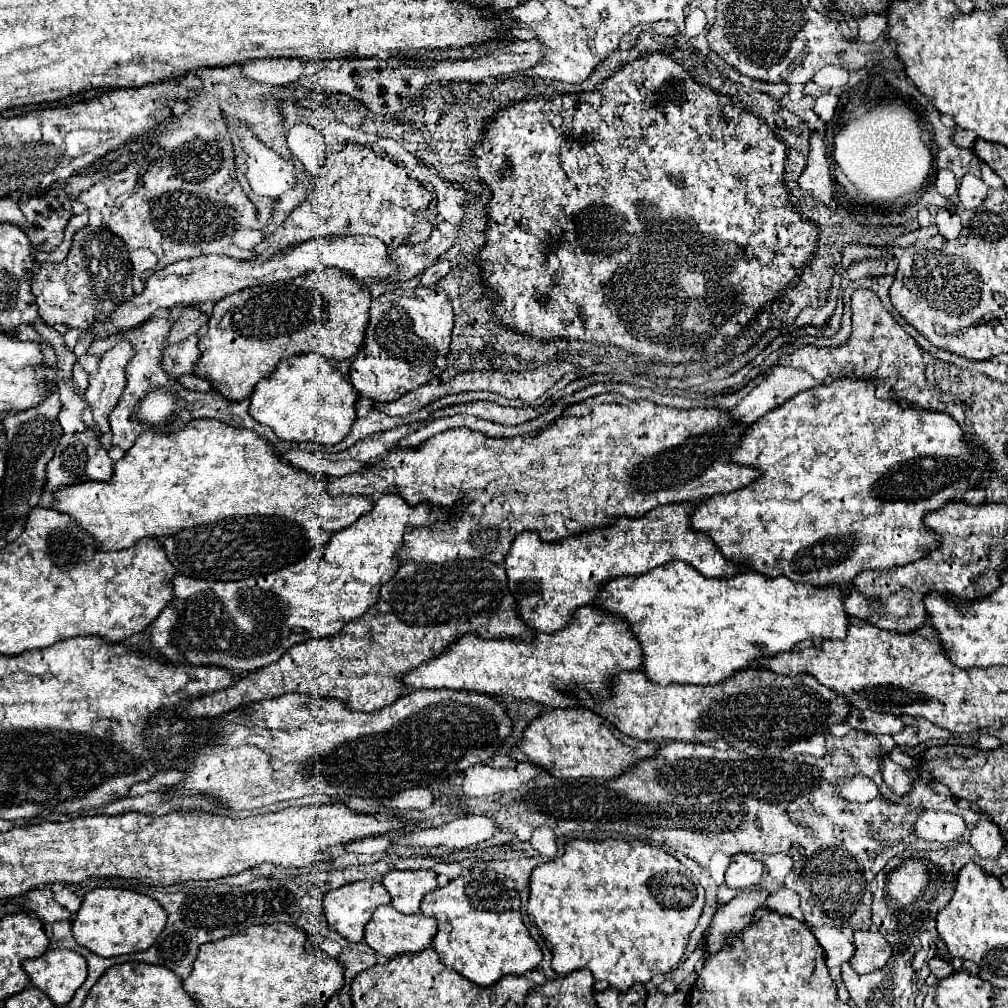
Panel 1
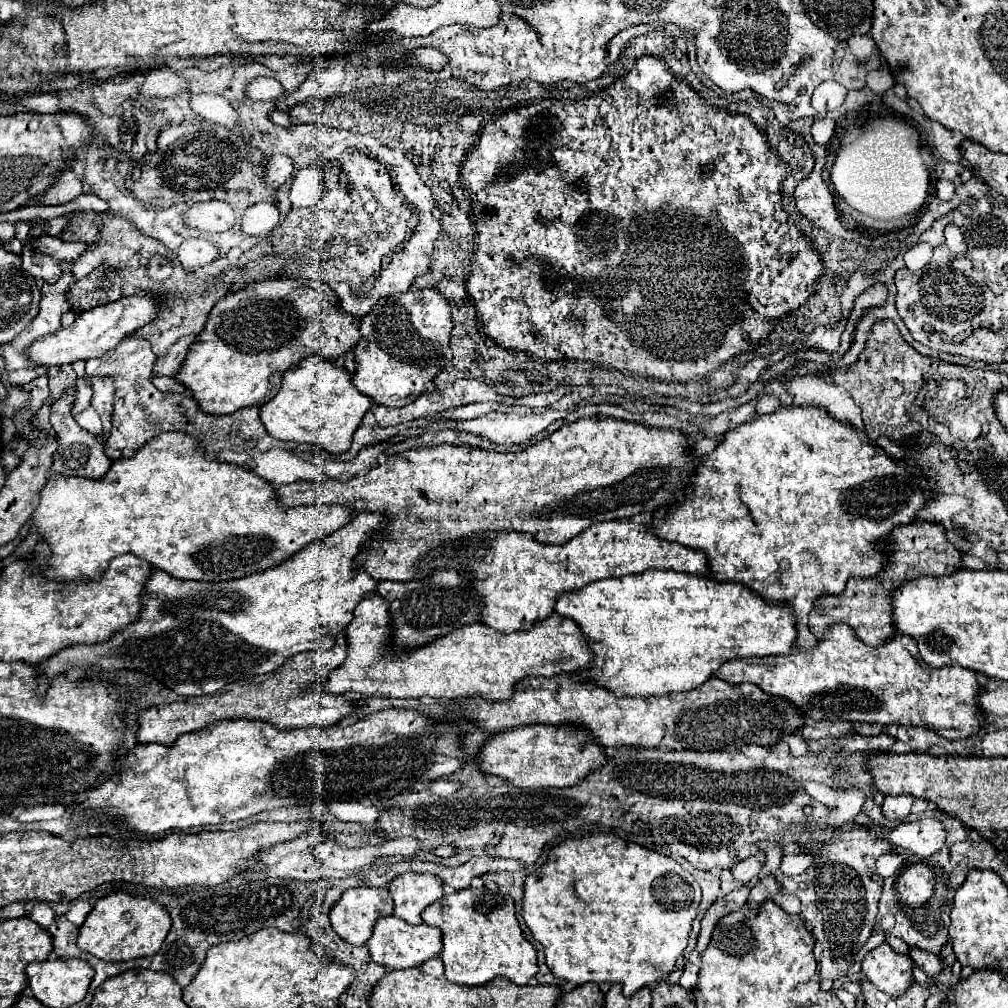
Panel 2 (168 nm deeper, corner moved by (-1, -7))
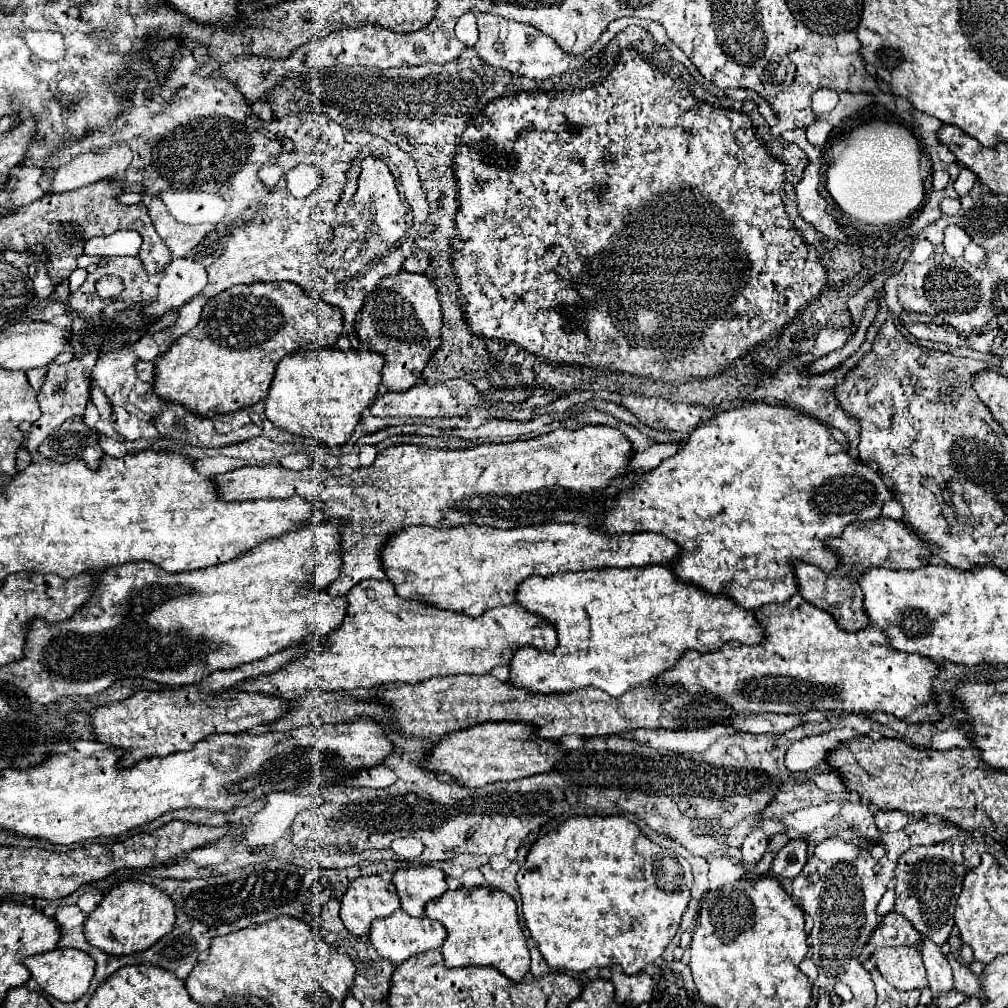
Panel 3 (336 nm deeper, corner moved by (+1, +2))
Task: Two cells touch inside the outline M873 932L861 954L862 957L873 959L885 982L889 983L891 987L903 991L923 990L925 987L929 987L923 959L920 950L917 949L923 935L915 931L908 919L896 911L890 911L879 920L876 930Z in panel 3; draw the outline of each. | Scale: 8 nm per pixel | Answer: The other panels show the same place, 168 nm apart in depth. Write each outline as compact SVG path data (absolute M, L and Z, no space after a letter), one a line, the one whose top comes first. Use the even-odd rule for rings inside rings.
M890 911L884 915L873 932L862 950L862 957L871 958L871 953L882 947L911 946L918 948L923 938L923 935L915 931L912 923L896 911Z
M911 946L882 947L871 953L877 970L891 987L903 991L929 987L920 950Z

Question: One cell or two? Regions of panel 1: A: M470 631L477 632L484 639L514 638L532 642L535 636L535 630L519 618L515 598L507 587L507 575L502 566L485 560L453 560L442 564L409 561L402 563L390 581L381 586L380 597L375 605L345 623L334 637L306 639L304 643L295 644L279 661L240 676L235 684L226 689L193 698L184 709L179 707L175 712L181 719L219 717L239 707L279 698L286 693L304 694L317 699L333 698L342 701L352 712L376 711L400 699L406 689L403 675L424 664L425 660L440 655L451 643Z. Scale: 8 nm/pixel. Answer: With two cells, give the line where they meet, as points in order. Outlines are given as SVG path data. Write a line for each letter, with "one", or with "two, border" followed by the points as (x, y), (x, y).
A: one

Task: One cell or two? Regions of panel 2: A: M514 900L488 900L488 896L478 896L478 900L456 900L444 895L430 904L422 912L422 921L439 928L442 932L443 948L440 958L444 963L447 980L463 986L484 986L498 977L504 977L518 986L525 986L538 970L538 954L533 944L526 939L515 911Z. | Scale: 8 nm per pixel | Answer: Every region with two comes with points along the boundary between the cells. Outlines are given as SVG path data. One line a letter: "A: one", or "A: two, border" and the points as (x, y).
A: one

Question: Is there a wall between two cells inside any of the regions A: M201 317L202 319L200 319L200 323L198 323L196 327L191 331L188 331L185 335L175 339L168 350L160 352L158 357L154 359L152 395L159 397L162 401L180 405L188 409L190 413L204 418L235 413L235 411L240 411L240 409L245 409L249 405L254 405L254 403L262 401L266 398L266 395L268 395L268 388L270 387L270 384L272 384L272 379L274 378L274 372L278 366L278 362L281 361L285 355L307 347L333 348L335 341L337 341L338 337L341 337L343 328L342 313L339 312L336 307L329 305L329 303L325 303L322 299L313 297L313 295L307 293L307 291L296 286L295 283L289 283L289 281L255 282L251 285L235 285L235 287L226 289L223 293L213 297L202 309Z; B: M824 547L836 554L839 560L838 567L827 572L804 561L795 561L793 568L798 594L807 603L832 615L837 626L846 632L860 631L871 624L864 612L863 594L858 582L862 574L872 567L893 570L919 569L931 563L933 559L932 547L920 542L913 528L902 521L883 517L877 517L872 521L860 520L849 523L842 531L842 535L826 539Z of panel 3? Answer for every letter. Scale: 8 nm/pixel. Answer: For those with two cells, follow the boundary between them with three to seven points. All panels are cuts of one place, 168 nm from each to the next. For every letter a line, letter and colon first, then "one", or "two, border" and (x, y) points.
A: one
B: one

